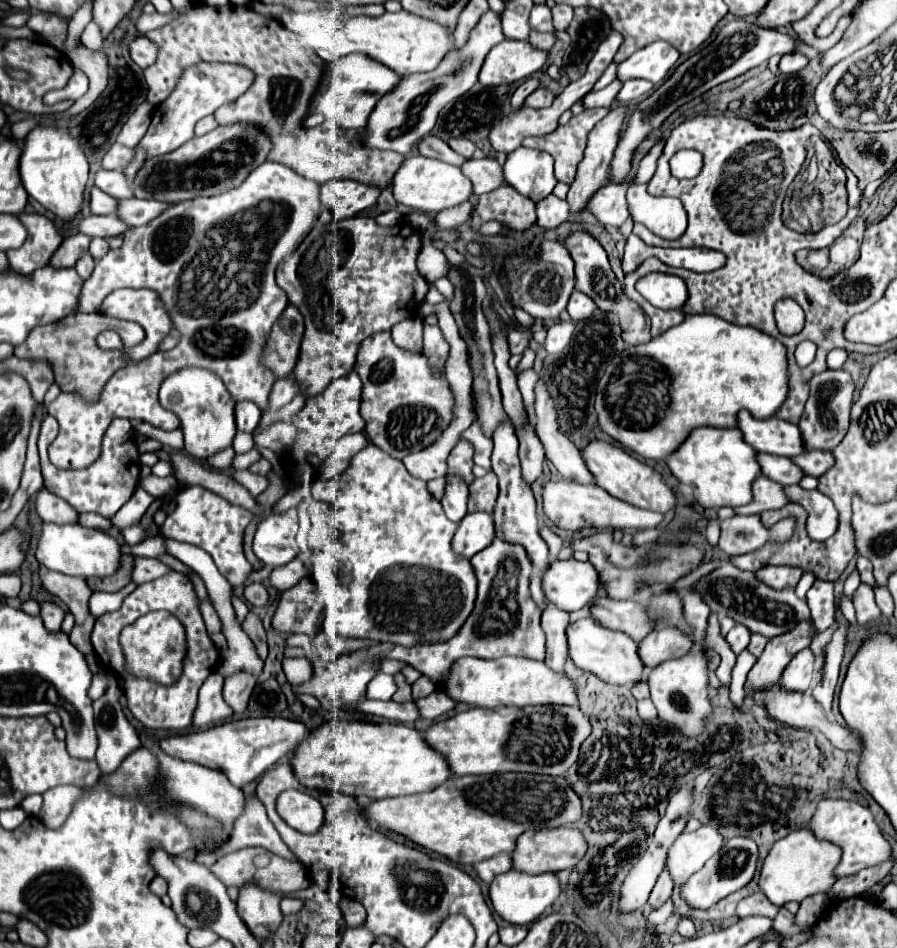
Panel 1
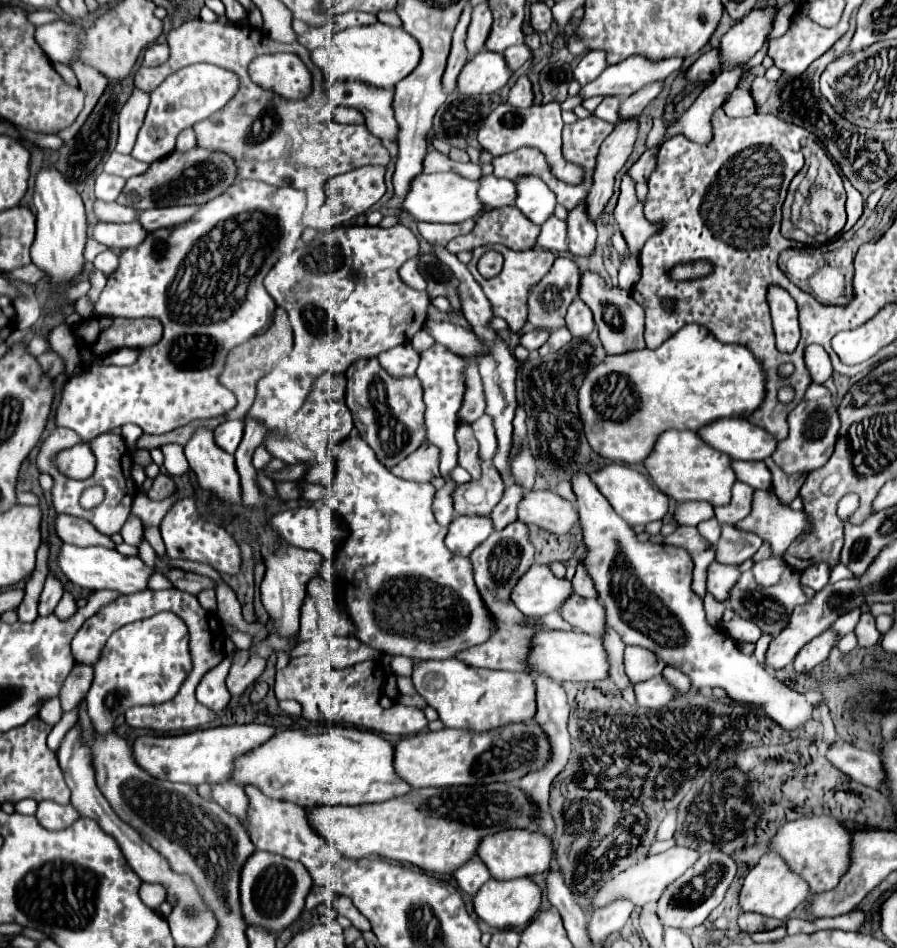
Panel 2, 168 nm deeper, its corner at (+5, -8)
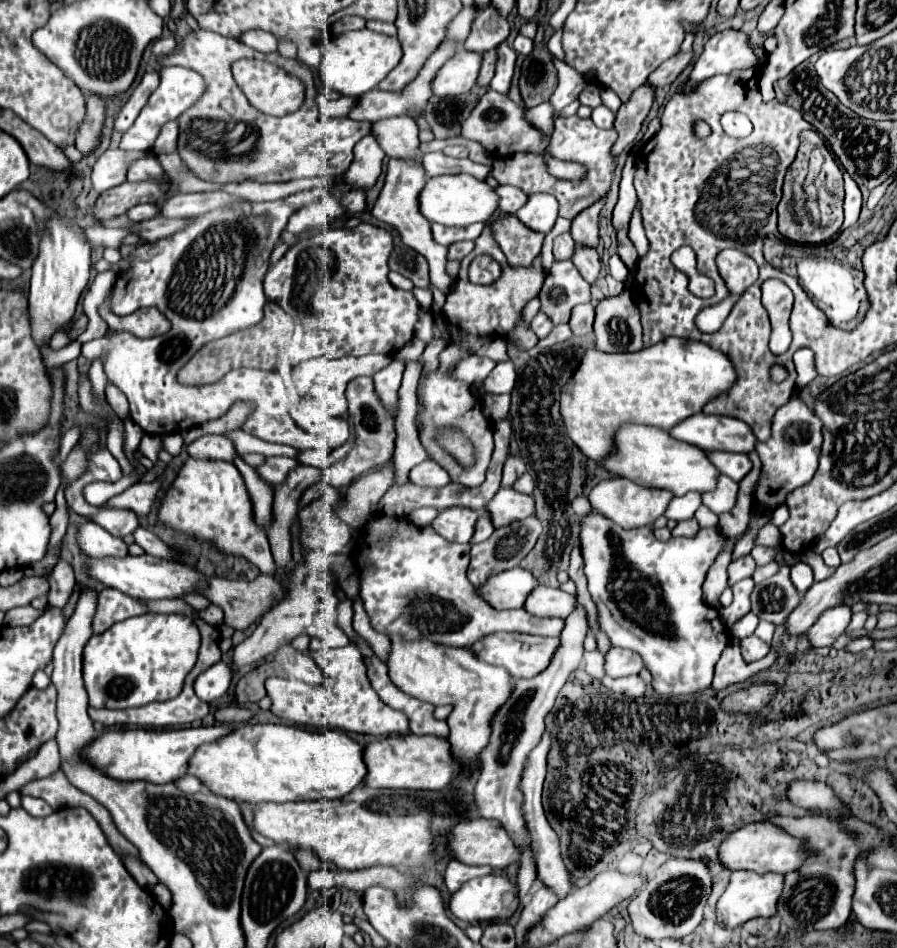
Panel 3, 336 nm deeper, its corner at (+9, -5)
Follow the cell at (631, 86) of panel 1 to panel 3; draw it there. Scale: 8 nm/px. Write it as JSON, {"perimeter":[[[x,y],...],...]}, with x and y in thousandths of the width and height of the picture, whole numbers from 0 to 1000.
{"perimeter":[[[669,110],[667,114],[660,116],[660,127],[667,135],[682,135],[685,131],[685,118],[680,114],[676,114],[673,110]]]}

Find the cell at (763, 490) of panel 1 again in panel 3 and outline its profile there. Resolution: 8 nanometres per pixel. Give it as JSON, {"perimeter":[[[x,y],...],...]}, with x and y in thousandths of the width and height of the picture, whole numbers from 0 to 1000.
{"perimeter":[[[812,502],[800,504],[800,515],[798,519],[783,521],[785,534],[789,534],[796,542],[807,542],[814,540],[821,532],[821,521],[823,521],[823,508],[818,508]]]}

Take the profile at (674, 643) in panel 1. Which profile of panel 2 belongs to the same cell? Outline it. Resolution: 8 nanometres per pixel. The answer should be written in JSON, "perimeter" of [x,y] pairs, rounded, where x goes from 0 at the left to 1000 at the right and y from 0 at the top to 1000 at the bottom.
{"perimeter":[[[698,682],[696,687],[696,710],[705,720],[722,718],[725,714],[736,712],[740,699],[722,685],[716,682]]]}

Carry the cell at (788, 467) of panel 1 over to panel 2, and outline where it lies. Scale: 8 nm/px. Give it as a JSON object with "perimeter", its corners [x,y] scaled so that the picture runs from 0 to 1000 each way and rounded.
{"perimeter":[[[816,486],[816,495],[823,507],[836,512],[838,516],[856,516],[861,512],[858,497],[847,486]]]}

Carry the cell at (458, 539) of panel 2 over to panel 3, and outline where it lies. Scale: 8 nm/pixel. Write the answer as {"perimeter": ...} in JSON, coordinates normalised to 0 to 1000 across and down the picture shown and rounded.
{"perimeter":[[[497,536],[482,551],[484,559],[495,565],[499,572],[522,574],[528,563],[528,555],[533,549],[533,540],[524,536]]]}

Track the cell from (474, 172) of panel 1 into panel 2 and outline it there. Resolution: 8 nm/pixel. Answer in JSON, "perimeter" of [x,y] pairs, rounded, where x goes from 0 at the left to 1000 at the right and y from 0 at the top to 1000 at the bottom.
{"perimeter":[[[551,185],[537,187],[537,189],[535,189],[533,208],[537,210],[537,214],[540,214],[544,220],[573,216],[575,195],[573,195],[571,191],[566,191],[566,189],[555,189],[555,187],[551,187]]]}

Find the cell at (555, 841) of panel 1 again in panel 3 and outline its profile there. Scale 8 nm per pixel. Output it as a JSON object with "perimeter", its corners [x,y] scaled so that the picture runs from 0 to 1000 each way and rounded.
{"perimeter":[[[524,863],[520,867],[508,869],[502,884],[502,897],[517,911],[526,914],[544,911],[555,918],[562,918],[569,911],[577,911],[582,903],[582,895],[573,888],[573,884],[564,878],[564,873],[555,865],[542,865],[542,863]]]}

